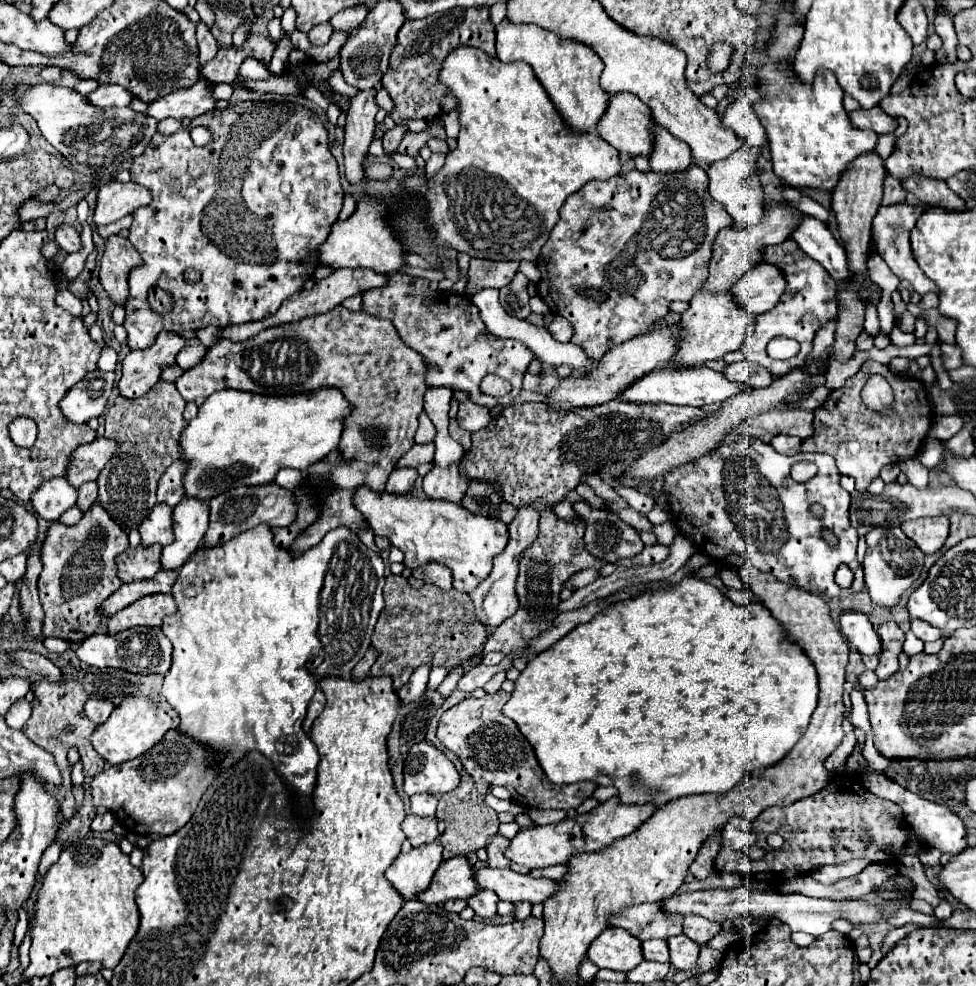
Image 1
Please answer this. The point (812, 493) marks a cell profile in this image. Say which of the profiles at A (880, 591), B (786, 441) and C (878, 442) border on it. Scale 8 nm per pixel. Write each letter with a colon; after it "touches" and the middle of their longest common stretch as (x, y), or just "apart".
A: touches (863, 573)
B: touches (782, 453)
C: touches (830, 455)

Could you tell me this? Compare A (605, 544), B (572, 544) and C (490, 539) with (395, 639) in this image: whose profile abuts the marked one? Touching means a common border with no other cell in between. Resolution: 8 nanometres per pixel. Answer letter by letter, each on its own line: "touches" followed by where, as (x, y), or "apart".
A: apart
B: touches (485, 641)
C: touches (460, 590)

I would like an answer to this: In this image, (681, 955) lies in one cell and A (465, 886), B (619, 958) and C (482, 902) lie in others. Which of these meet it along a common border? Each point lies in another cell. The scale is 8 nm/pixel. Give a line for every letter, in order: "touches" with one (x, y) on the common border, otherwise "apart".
A: apart
B: apart
C: apart

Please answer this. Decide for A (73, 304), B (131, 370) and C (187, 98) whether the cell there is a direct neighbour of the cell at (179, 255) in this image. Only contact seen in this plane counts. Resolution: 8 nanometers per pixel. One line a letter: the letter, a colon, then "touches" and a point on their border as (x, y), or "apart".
A: apart
B: touches (155, 339)
C: touches (202, 114)

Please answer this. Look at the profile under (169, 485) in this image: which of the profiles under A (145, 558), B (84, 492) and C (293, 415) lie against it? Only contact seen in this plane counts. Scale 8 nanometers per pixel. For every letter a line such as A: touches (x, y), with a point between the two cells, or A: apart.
A: apart
B: apart
C: touches (183, 477)

